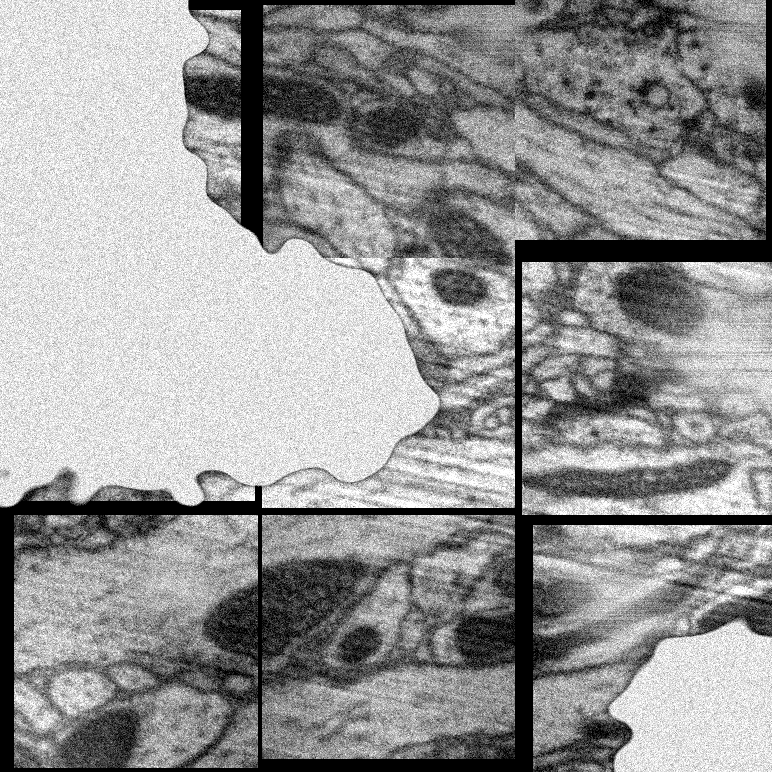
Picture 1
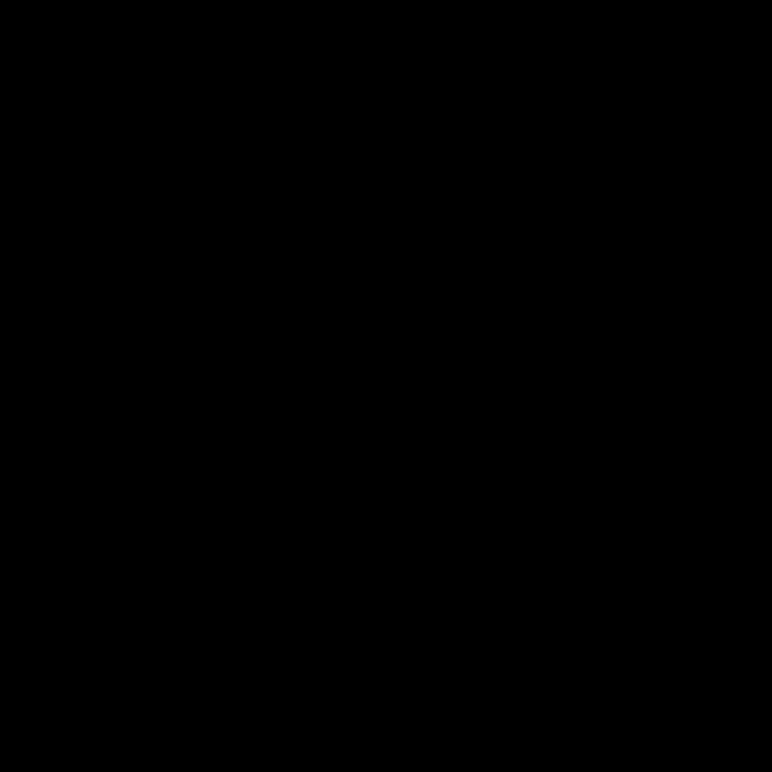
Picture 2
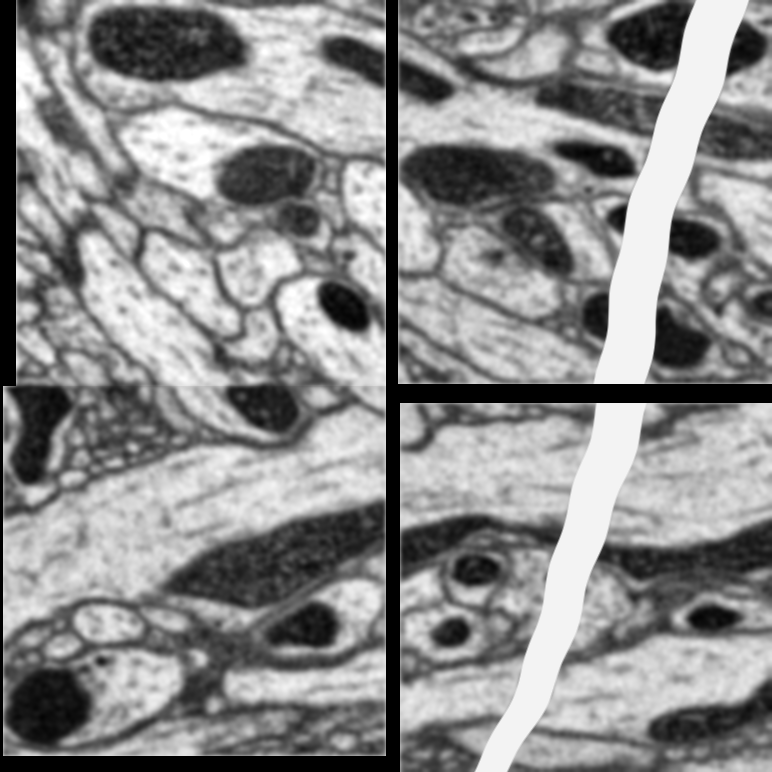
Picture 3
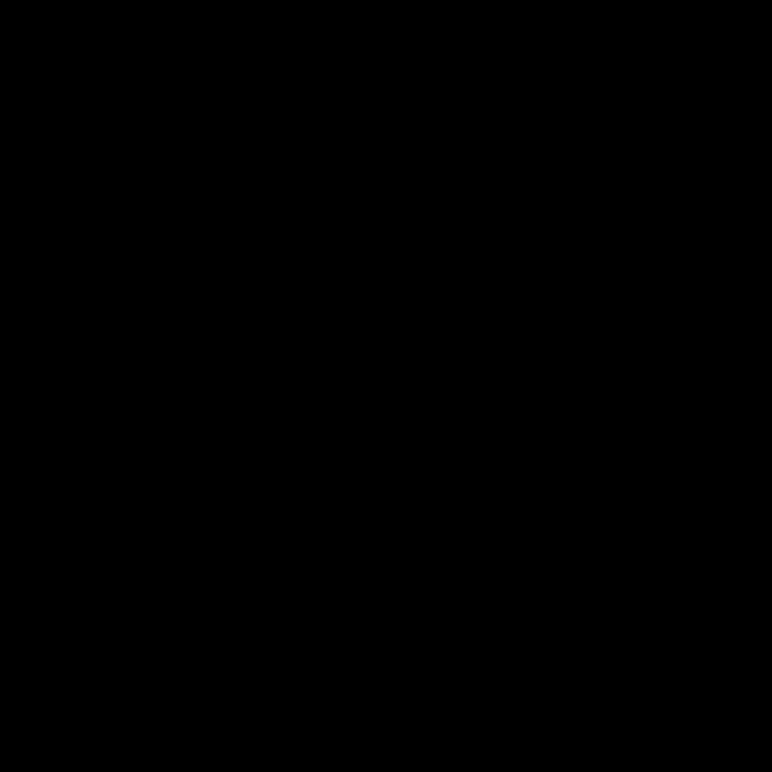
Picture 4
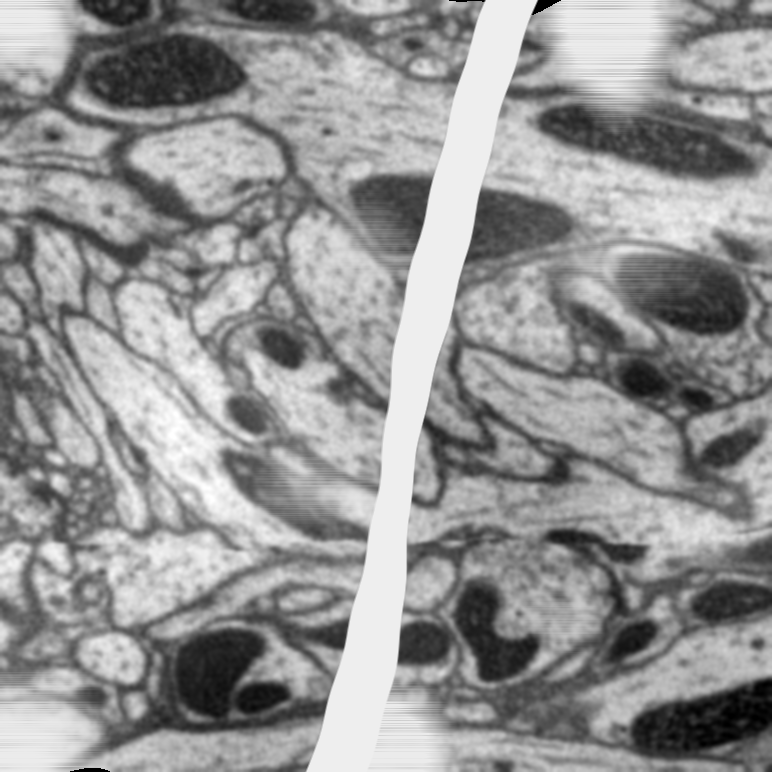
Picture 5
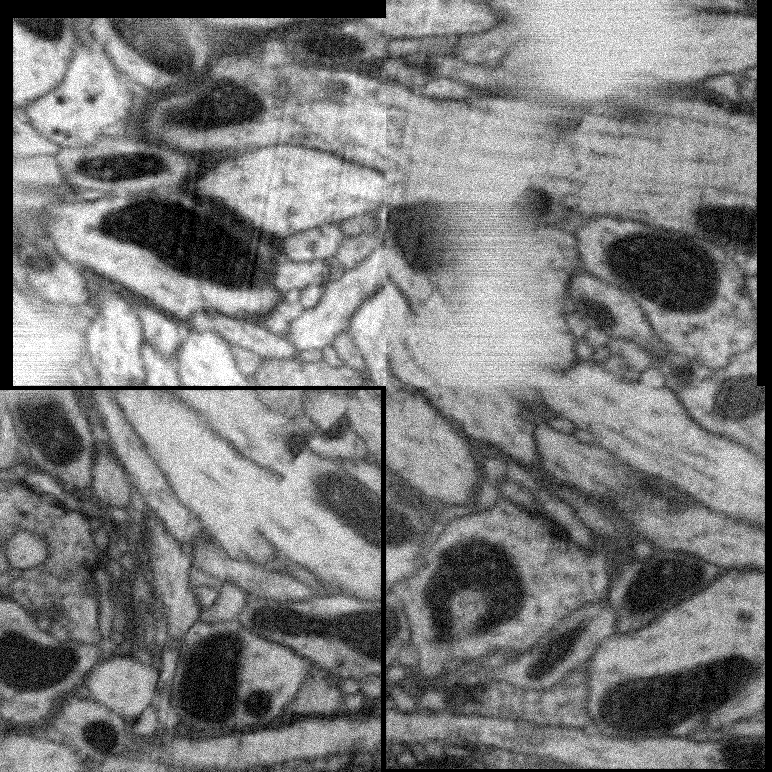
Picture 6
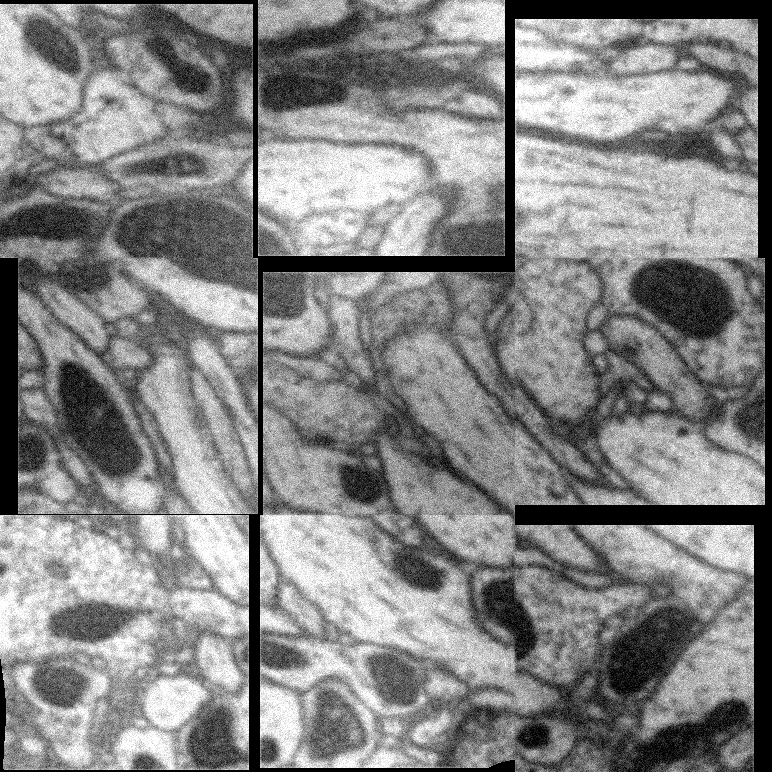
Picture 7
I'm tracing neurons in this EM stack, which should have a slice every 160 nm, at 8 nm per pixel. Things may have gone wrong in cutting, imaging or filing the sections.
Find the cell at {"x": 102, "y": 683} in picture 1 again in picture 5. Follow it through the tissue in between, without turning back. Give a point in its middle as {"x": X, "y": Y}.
{"x": 115, "y": 657}

